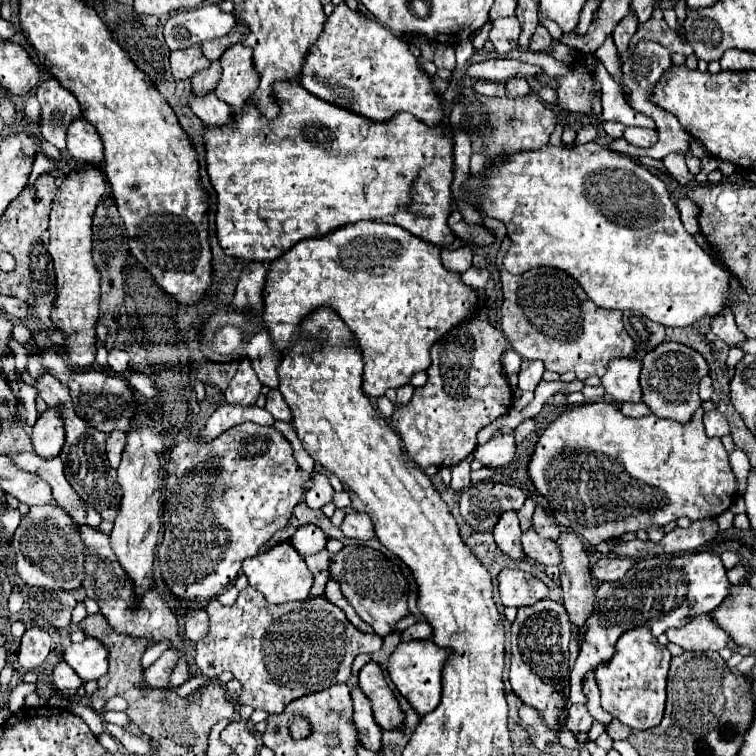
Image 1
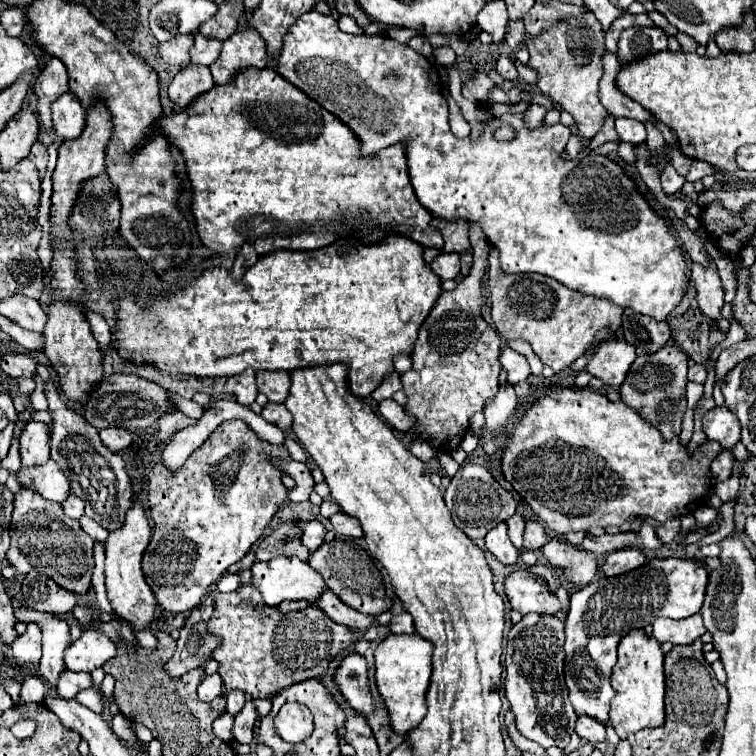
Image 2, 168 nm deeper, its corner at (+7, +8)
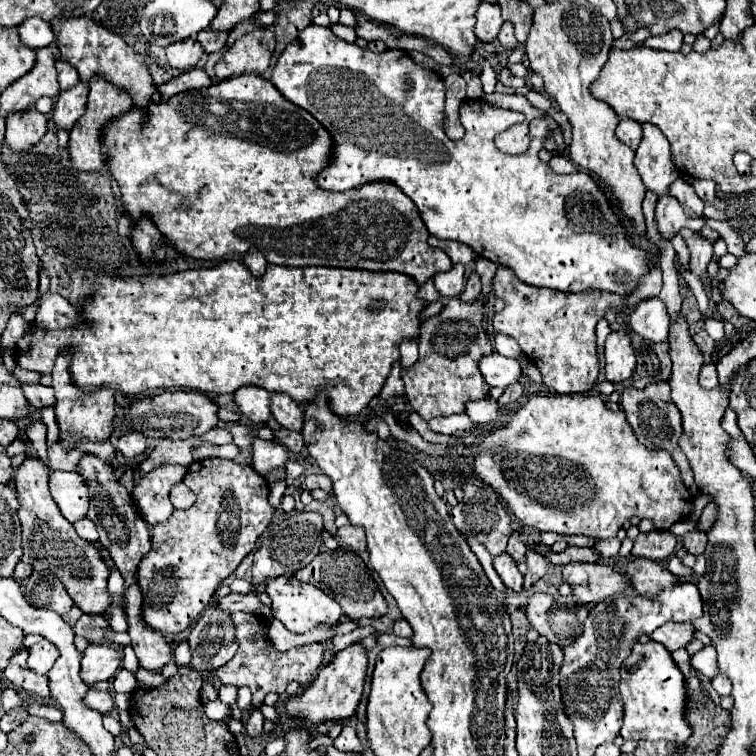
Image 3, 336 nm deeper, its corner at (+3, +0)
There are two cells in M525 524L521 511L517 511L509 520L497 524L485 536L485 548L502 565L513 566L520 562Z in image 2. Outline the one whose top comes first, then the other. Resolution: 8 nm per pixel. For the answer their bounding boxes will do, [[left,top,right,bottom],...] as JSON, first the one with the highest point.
[[506,511,526,550],[484,522,520,566]]

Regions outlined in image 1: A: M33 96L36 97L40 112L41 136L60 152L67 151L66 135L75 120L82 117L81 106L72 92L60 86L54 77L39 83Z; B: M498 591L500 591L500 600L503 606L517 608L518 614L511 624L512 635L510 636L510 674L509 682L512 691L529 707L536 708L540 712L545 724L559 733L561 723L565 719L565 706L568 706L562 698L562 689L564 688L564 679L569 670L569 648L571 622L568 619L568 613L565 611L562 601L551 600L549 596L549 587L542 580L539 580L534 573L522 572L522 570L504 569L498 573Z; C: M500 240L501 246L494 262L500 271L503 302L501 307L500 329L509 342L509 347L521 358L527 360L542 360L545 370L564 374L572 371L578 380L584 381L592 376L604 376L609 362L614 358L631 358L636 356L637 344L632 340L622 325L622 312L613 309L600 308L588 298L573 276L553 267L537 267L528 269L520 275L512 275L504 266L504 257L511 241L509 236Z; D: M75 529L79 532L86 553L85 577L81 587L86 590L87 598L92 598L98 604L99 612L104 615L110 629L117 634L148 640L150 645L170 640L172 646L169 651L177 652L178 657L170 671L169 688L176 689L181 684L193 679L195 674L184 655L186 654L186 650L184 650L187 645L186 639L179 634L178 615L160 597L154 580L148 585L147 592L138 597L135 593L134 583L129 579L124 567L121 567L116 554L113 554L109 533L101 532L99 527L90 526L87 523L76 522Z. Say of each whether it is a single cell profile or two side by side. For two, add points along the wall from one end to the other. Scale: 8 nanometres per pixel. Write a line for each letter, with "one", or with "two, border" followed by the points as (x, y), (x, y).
A: one
B: two, border (547, 597), (538, 599), (527, 606), (517, 608)
C: one
D: one

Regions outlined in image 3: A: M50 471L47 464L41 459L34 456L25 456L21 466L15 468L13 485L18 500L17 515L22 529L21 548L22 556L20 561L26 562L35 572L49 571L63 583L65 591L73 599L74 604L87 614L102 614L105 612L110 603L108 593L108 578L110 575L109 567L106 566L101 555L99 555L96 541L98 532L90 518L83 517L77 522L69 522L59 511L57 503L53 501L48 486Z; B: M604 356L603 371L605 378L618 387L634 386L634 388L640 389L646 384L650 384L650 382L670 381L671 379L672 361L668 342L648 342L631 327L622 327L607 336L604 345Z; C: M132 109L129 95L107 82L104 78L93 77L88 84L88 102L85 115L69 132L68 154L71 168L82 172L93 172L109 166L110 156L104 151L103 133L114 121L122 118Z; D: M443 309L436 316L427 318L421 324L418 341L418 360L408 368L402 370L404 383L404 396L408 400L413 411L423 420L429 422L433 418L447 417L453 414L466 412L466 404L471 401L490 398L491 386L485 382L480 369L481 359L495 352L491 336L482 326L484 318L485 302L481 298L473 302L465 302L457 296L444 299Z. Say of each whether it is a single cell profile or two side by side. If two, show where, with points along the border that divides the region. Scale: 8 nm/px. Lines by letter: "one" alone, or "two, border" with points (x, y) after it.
A: two, border (73, 523), (72, 526), (81, 537), (95, 544)
B: two, border (627, 328), (626, 332), (635, 354), (635, 367), (623, 385)
C: one
D: one

